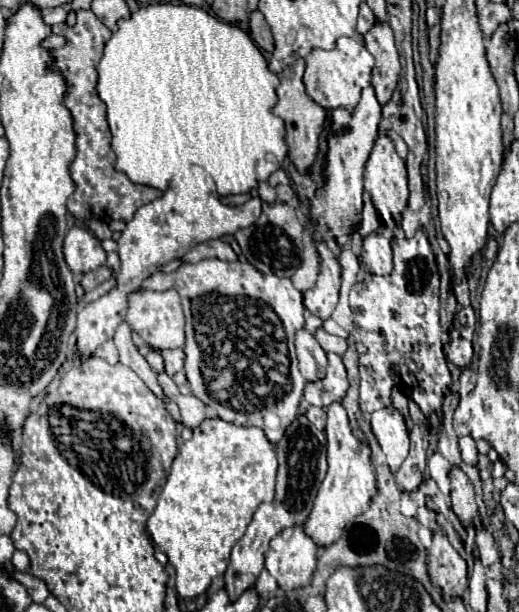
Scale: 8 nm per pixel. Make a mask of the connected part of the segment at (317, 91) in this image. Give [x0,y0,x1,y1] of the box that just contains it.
[304,38,374,110]

